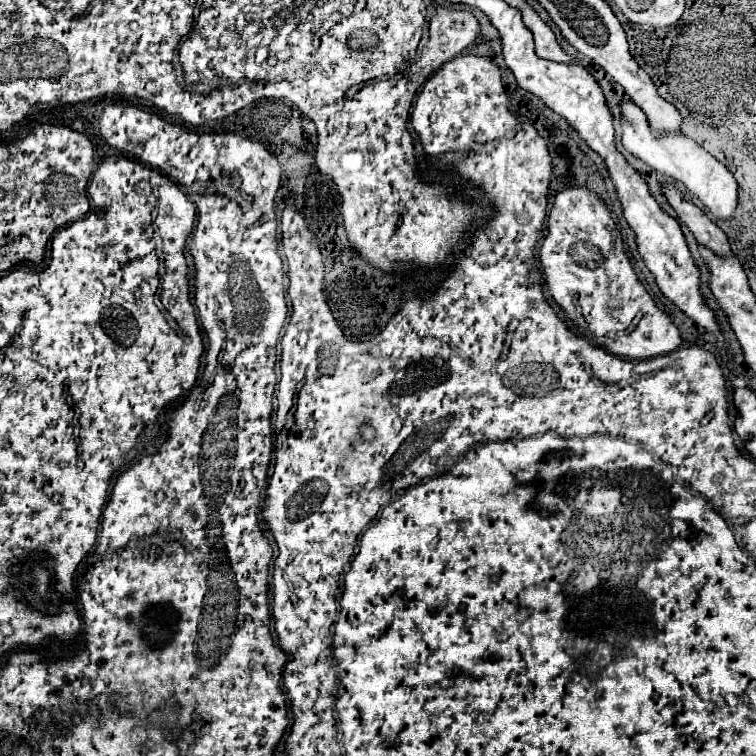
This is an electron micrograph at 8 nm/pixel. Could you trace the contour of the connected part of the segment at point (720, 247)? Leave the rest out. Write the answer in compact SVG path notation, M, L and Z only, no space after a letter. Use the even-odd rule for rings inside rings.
M664 184L664 194L666 194L670 206L678 212L678 218L696 236L698 244L706 244L706 248L712 248L712 252L718 252L718 256L720 254L732 256L732 248L728 244L726 234L698 206L684 200L682 194L676 188L668 186L668 184Z

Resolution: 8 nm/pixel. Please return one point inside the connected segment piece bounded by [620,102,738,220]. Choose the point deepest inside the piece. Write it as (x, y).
(677, 156)

